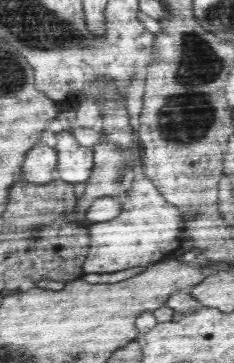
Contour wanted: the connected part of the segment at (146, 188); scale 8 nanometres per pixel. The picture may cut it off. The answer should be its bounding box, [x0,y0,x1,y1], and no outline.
[83,167,187,274]

